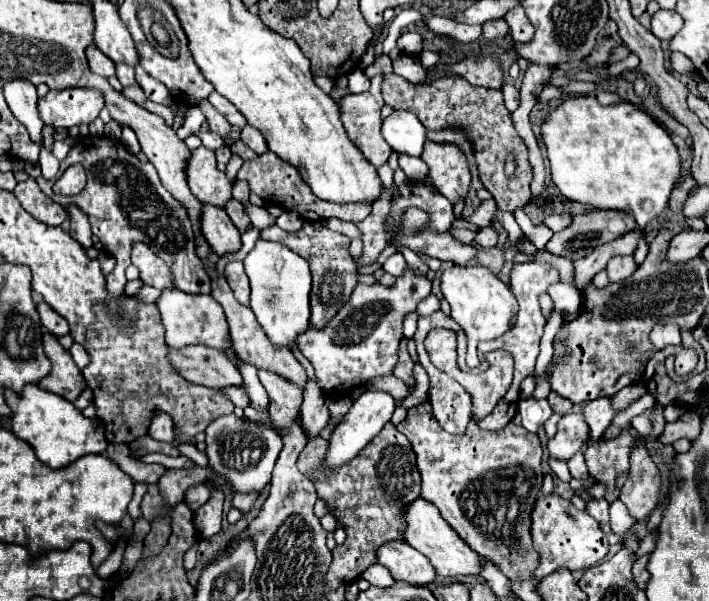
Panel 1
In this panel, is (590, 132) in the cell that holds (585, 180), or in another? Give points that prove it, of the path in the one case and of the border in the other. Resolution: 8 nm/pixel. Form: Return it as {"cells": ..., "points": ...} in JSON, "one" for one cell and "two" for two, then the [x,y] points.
{"cells":"one","points":[[586,166]]}

